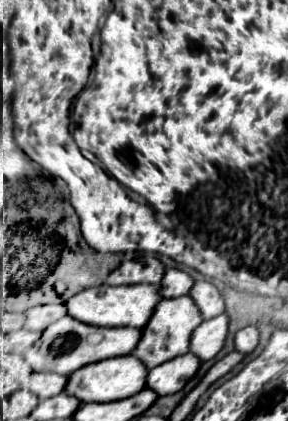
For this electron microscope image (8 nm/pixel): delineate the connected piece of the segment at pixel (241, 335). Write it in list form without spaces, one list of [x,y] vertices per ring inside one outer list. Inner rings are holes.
[[[245,327],[235,335],[235,349],[241,353],[251,353],[259,345],[259,329]]]

